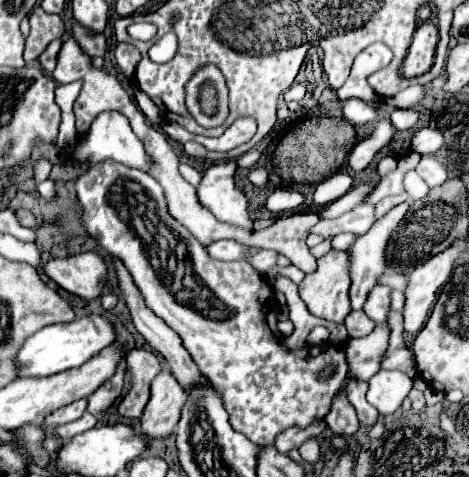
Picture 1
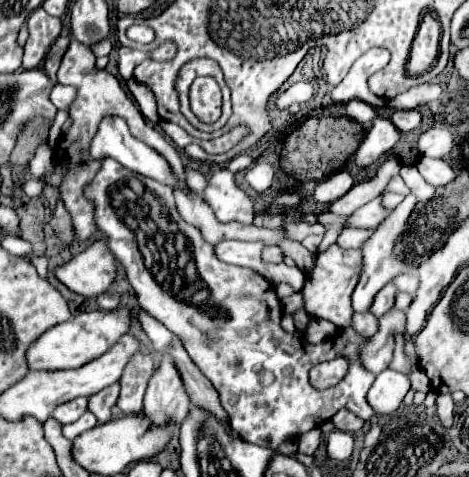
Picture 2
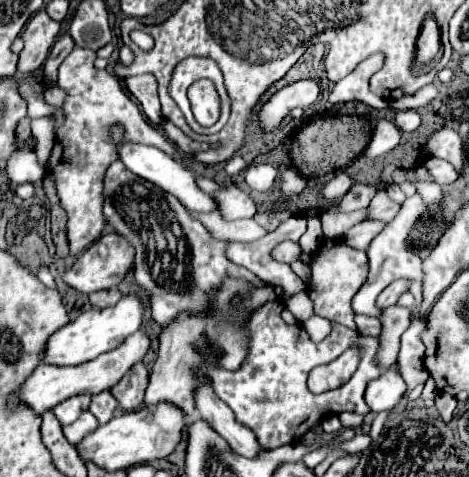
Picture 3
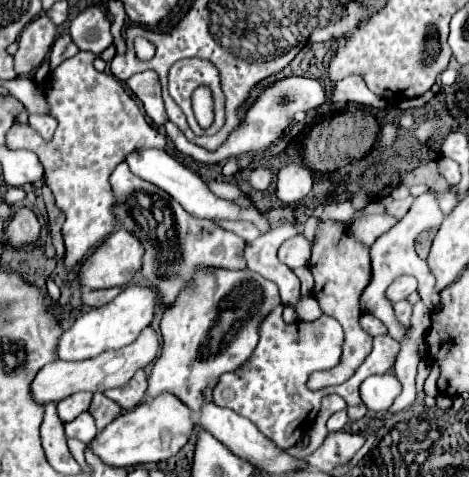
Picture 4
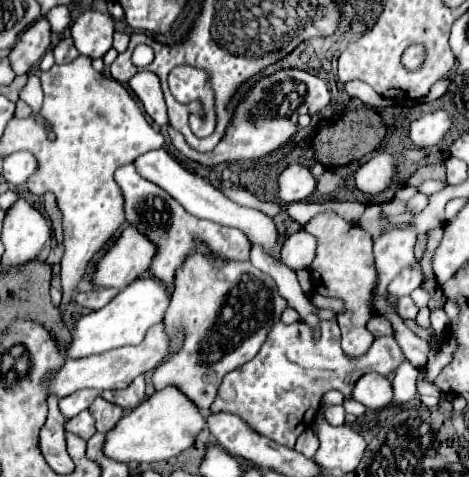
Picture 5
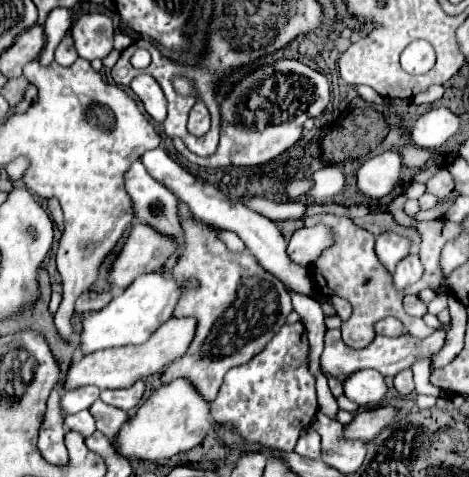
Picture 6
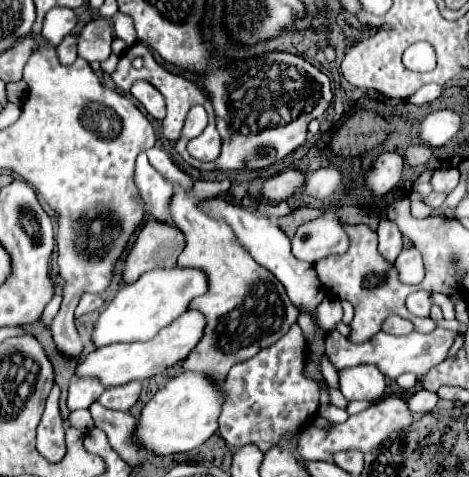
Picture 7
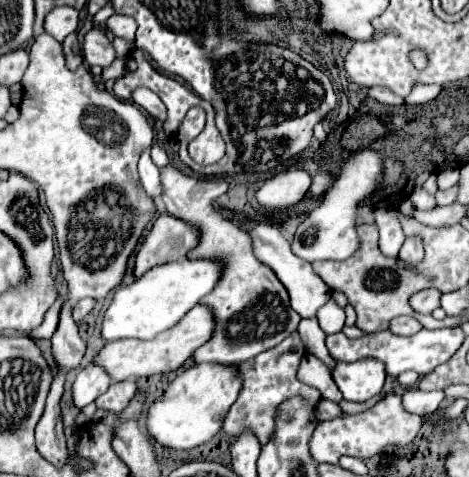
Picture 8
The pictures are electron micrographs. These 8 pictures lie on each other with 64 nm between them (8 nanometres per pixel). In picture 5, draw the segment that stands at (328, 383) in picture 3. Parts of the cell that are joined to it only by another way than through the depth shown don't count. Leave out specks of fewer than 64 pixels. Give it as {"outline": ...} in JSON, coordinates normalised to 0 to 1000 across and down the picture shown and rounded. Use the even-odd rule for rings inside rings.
{"outline":[[[712,444],[670,453],[648,478],[682,503],[674,541],[661,553],[670,604],[678,616],[729,625],[738,633],[733,658],[721,658],[721,683],[729,692],[729,730],[742,746],[772,746],[793,725],[793,696],[780,688],[785,662],[802,662],[797,616],[806,600],[806,566],[793,532],[793,495],[763,470],[738,465]]]}

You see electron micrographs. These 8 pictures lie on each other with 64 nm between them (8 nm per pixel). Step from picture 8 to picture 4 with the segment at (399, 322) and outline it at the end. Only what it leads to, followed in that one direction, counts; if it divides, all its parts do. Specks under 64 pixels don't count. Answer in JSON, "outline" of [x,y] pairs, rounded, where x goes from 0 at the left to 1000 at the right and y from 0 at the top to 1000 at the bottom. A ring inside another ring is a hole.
{"outline":[[[776,658],[776,662],[768,667],[768,679],[772,679],[772,688],[776,688],[789,704],[810,704],[810,700],[823,700],[823,696],[827,696],[827,688],[823,688],[810,671],[802,671],[793,658]]]}

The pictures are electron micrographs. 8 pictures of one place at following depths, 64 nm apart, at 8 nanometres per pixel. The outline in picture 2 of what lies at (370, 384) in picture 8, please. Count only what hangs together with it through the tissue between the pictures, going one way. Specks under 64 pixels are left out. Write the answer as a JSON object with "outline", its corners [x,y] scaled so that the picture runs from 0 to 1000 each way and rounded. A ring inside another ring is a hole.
{"outline":[[[819,776],[802,788],[797,805],[785,818],[785,847],[802,868],[832,868],[857,847],[872,818],[874,801],[866,784]]]}

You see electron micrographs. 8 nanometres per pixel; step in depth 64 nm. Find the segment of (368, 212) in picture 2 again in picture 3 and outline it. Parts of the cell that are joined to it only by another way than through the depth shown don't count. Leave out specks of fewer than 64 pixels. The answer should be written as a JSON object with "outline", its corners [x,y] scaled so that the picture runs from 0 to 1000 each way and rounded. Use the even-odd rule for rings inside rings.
{"outline":[[[806,403],[797,411],[797,419],[789,423],[789,453],[785,457],[832,465],[849,449],[849,440],[853,440],[853,428],[836,423],[827,411],[814,411],[814,403]]]}

